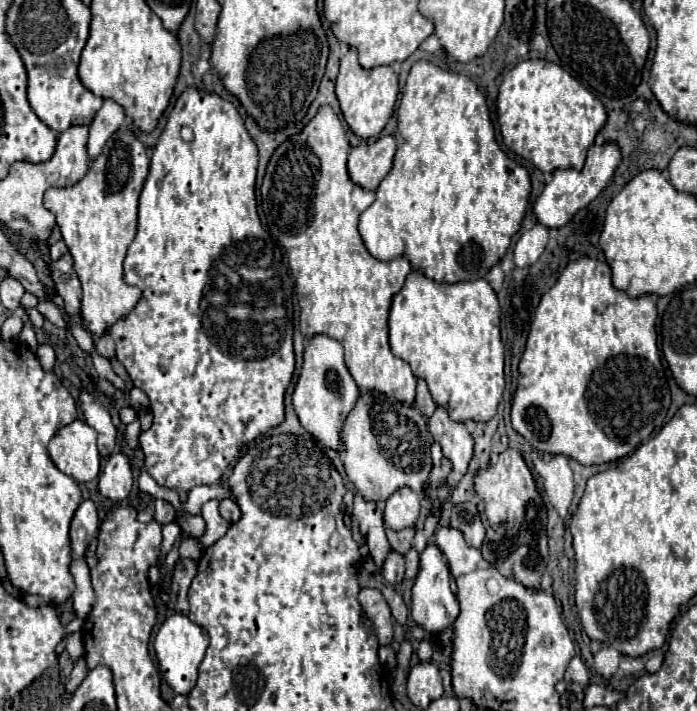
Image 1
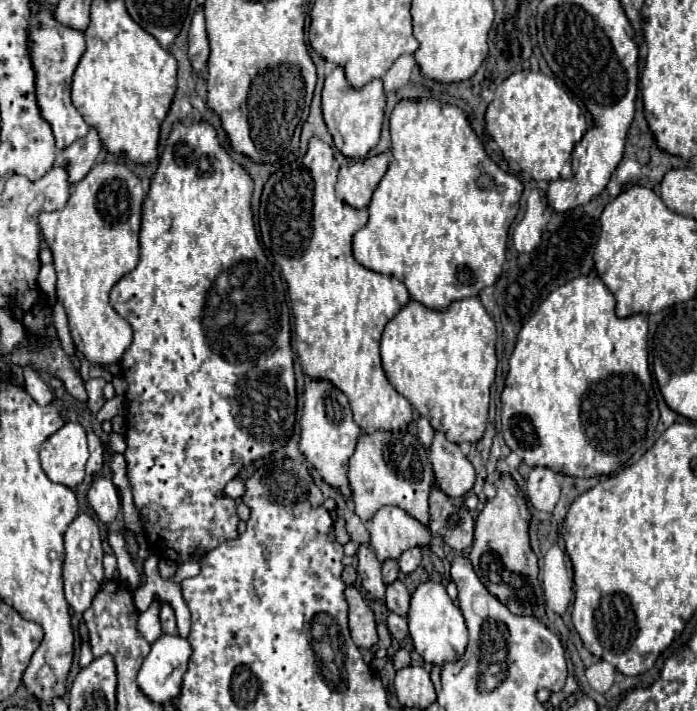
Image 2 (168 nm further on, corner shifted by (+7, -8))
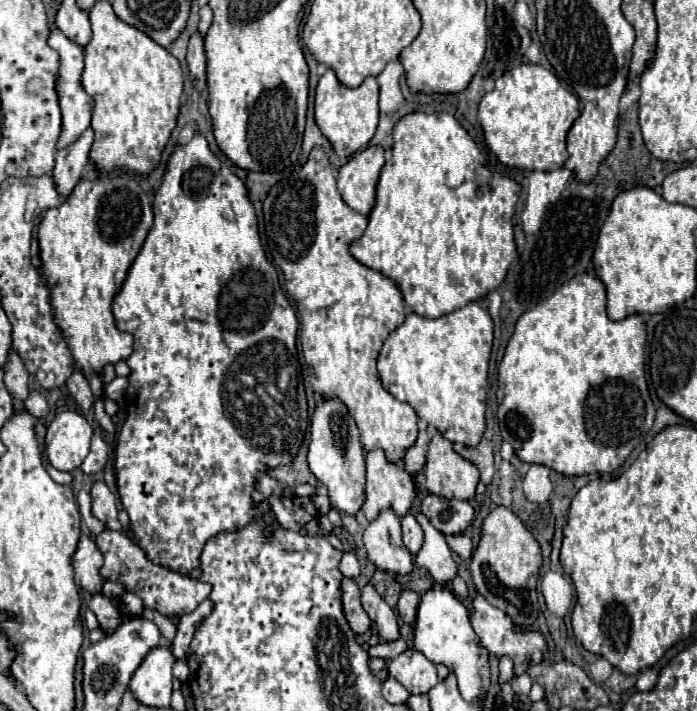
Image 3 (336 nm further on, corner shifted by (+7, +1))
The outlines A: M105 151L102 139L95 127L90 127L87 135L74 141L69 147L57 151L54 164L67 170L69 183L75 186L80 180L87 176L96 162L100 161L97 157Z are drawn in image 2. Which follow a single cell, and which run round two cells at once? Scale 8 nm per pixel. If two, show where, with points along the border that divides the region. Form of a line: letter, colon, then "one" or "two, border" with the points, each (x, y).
A: one

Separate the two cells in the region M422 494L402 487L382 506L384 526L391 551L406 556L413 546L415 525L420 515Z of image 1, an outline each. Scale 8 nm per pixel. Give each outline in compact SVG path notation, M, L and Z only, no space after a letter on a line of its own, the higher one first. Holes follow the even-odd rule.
M402 487L390 496L382 506L384 526L394 531L415 527L420 515L422 494Z
M406 527L400 531L387 528L386 535L391 551L396 551L399 555L406 556L413 546L416 531L415 527Z

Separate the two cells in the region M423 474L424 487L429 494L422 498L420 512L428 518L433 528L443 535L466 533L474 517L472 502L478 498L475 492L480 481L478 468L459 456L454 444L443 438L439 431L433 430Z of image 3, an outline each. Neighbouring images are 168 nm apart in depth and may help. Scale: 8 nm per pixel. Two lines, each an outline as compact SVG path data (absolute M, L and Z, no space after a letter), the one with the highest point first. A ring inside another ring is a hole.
M433 430L431 432L423 474L425 476L424 487L427 492L434 496L464 500L466 502L473 502L478 498L477 492L475 492L480 481L478 468L462 456L459 456L459 453L454 449L454 444L443 438L439 431Z
M431 493L422 498L420 512L443 535L466 533L474 517L472 502L442 498Z

